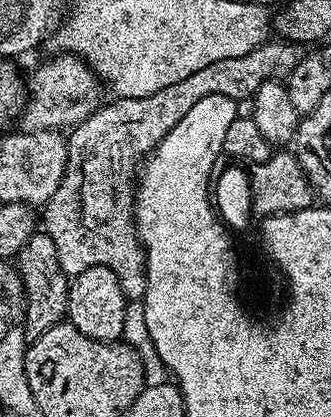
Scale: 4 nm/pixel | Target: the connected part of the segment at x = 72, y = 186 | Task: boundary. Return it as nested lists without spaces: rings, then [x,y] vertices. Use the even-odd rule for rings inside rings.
[[[268,40],[262,46],[253,48],[253,52],[245,52],[245,56],[233,56],[233,60],[217,60],[206,68],[193,72],[193,76],[185,76],[185,80],[177,80],[177,84],[169,84],[169,88],[161,88],[161,92],[153,92],[153,96],[140,98],[115,98],[111,103],[100,105],[98,110],[79,123],[70,131],[67,138],[67,163],[61,184],[57,184],[57,192],[45,203],[41,214],[42,229],[53,240],[57,248],[57,260],[61,260],[61,268],[69,276],[85,272],[85,268],[107,266],[117,276],[124,296],[128,300],[142,299],[147,287],[147,264],[143,245],[139,243],[139,232],[135,224],[135,191],[133,179],[137,167],[155,149],[161,140],[205,96],[229,96],[233,99],[254,98],[257,88],[268,80],[283,80],[297,68],[301,50],[294,42],[286,40]]]

